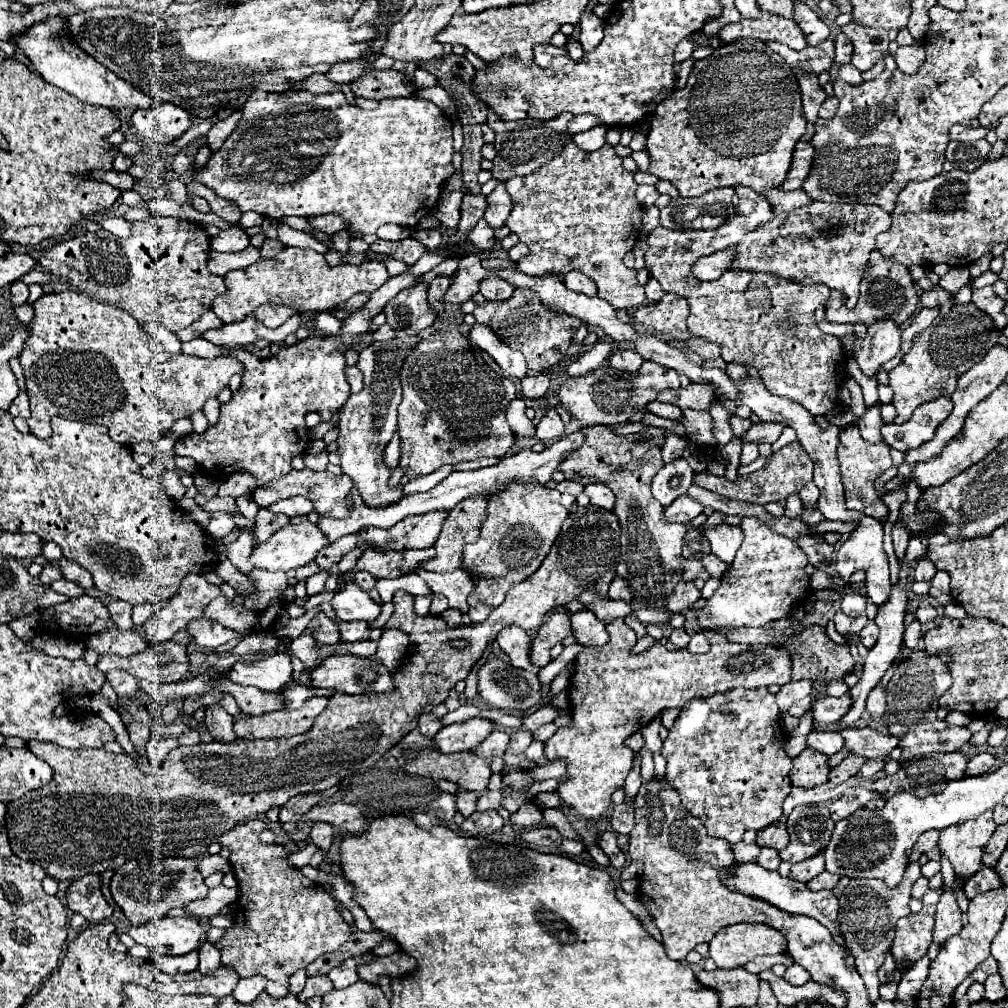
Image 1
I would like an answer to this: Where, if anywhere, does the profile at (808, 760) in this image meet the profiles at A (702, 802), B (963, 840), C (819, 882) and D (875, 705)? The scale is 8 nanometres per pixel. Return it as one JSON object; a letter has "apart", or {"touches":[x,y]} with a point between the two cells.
{"A":{"touches":[789,772]},"B":"apart","C":"apart","D":"apart"}

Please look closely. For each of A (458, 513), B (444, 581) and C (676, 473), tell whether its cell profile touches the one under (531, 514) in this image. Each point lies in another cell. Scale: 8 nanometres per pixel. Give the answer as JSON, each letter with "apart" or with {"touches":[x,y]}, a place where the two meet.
{"A":{"touches":[478,534]},"B":{"touches":[475,587]},"C":"apart"}

